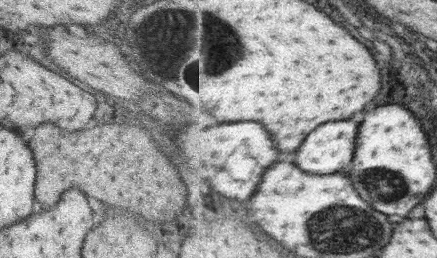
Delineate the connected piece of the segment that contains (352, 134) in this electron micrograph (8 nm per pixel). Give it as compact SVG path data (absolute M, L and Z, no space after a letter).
M339 120L315 130L297 151L294 162L307 172L335 174L342 172L357 156L361 120Z

